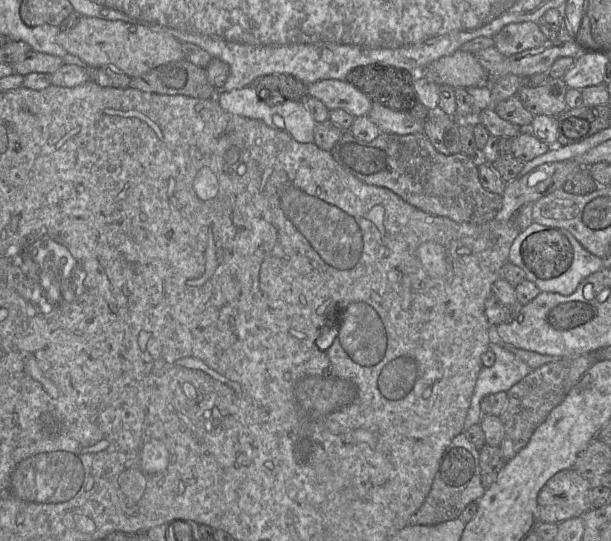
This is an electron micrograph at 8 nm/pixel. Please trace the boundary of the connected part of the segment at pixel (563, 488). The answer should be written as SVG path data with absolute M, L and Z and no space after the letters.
M574 468L553 475L538 493L541 523L561 523L580 517L591 509L590 492L593 483Z

